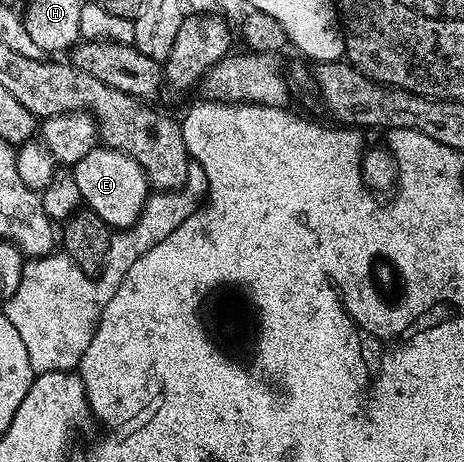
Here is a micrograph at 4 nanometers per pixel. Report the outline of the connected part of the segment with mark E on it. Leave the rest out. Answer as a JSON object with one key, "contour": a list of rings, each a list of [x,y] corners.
{"contour":[[[99,145],[90,150],[88,157],[80,157],[80,161],[74,163],[72,172],[81,202],[101,219],[118,219],[119,228],[125,229],[141,217],[146,196],[151,194],[152,188],[144,169],[140,169],[140,165],[136,165],[132,157],[119,155],[105,145]]]}

